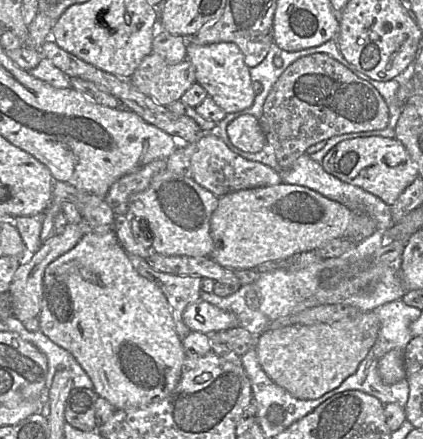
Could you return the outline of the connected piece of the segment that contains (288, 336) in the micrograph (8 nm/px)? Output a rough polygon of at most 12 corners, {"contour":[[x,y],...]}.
{"contour":[[374,311],[259,335],[262,370],[298,399],[352,375]]}

